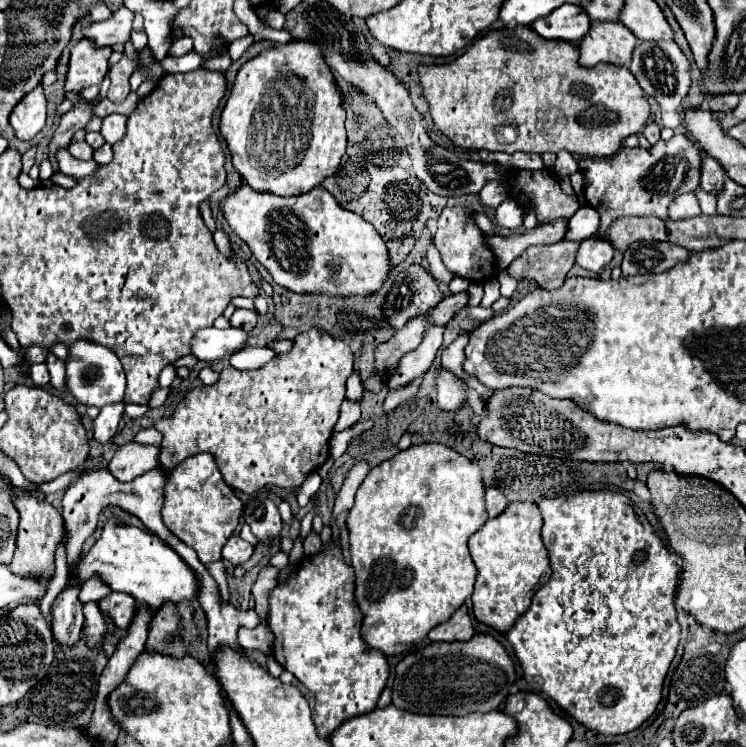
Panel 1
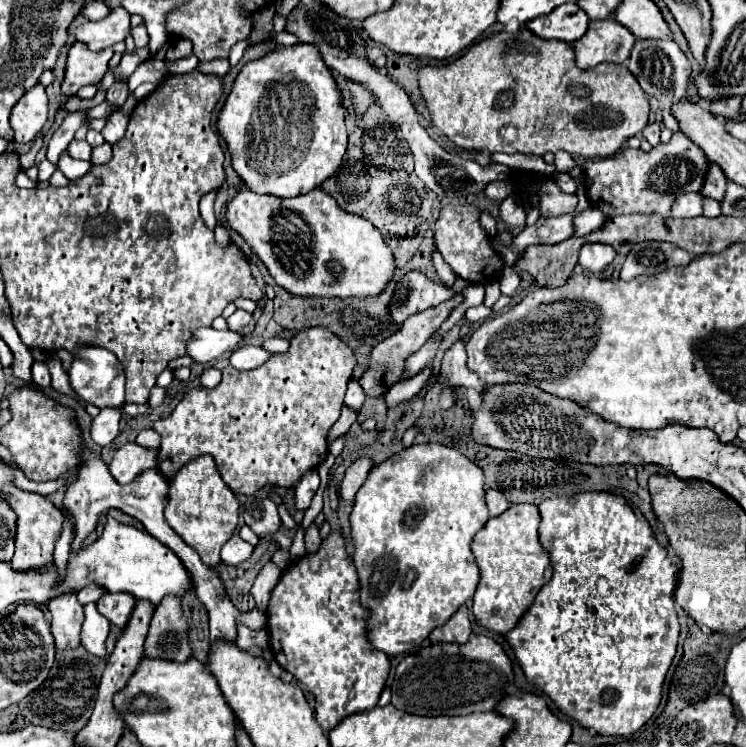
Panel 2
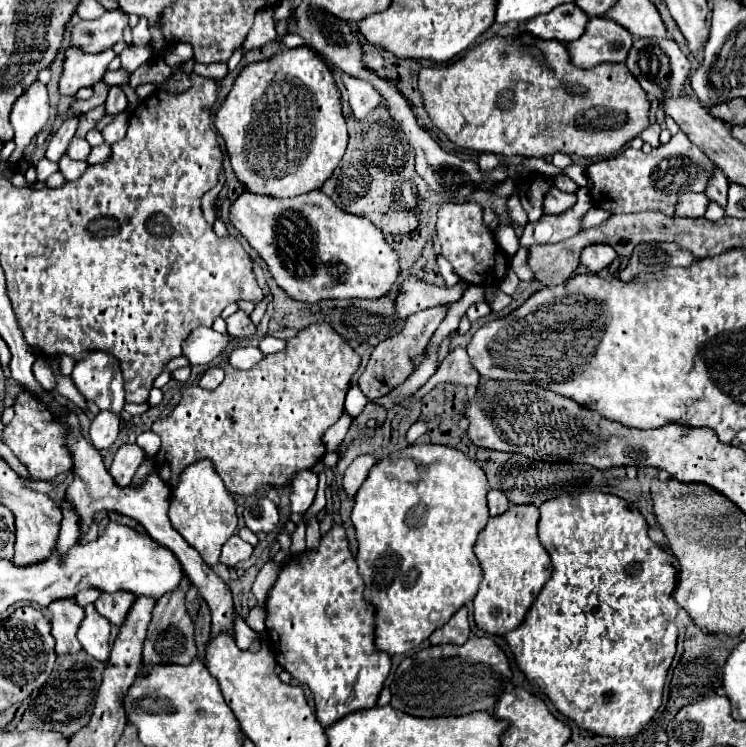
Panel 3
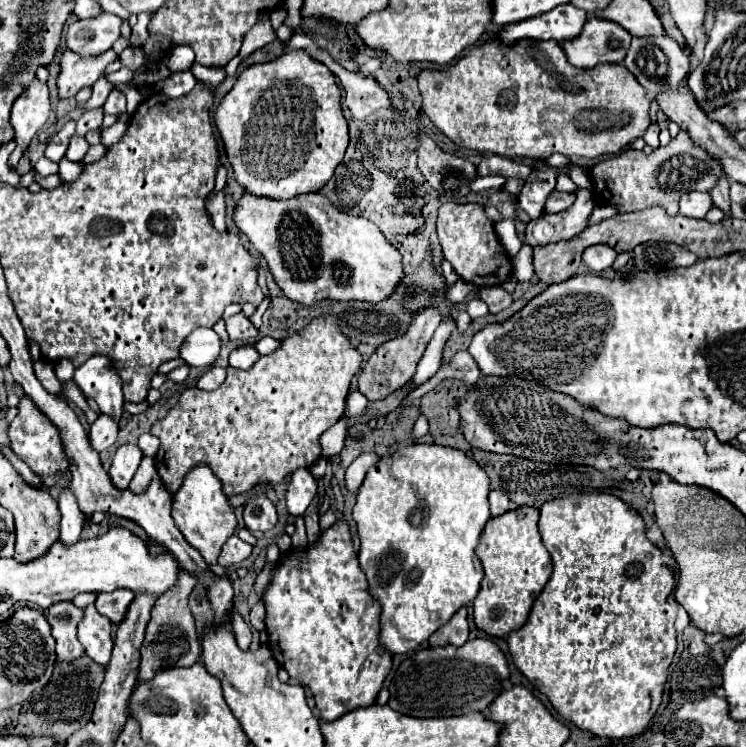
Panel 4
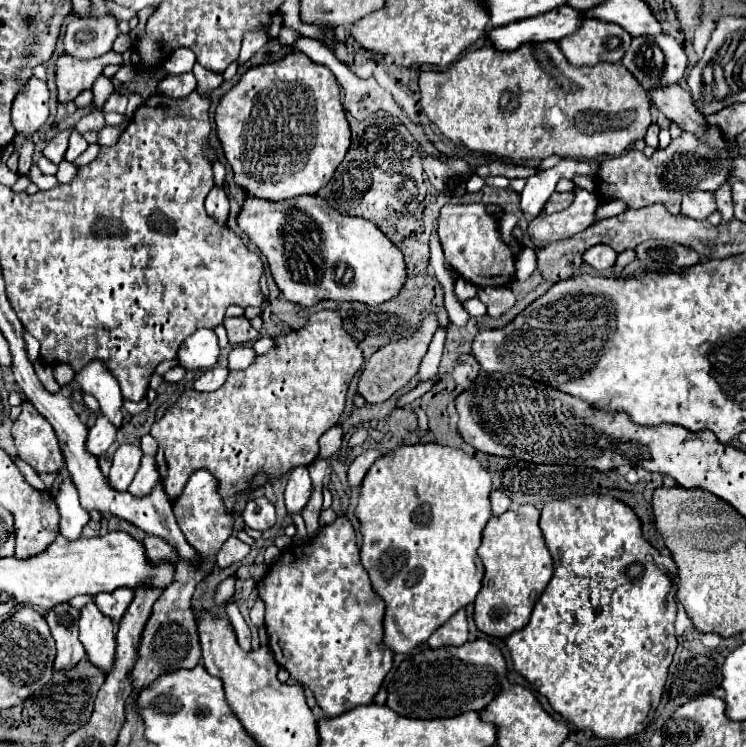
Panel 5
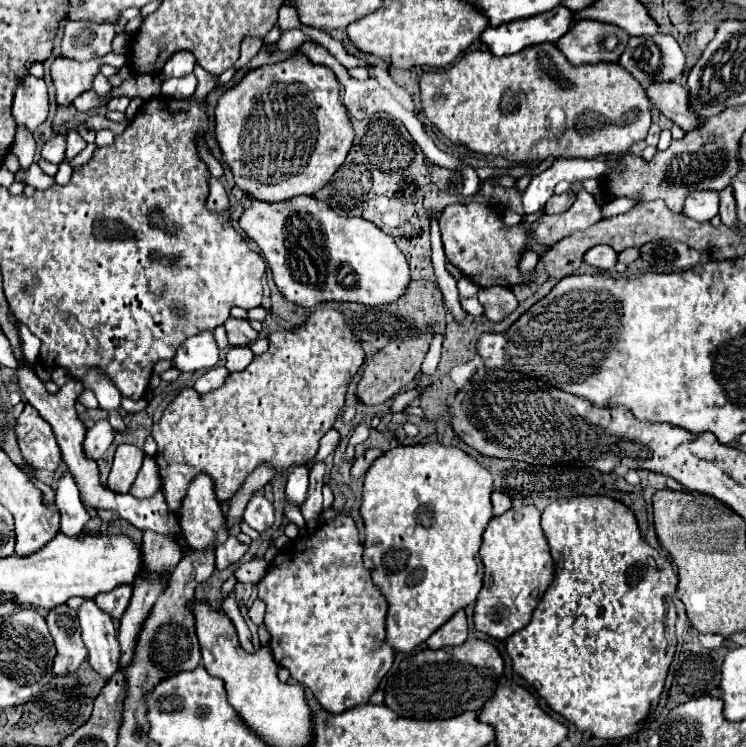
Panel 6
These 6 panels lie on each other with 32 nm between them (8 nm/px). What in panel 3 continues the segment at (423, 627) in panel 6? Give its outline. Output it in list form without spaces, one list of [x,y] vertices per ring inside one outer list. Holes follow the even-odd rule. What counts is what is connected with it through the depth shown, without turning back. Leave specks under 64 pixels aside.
[[[410,444],[378,460],[360,490],[352,510],[358,536],[358,570],[366,582],[364,596],[376,604],[376,648],[388,654],[406,654],[444,626],[452,614],[472,600],[482,580],[474,544],[490,514],[486,504],[488,480],[484,470],[464,452],[438,444]]]

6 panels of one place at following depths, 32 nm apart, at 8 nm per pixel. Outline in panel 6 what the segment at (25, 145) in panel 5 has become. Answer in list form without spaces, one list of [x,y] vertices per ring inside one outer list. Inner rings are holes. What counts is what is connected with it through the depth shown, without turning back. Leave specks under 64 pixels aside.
[[[16,128],[16,140],[14,140],[14,144],[12,144],[12,154],[18,156],[22,168],[28,168],[28,166],[32,164],[34,146],[36,146],[36,144],[34,144],[32,132],[28,132],[26,128]]]

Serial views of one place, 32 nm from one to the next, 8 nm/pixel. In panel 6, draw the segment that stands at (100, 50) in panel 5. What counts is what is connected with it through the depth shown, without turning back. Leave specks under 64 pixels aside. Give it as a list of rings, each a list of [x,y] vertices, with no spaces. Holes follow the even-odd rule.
[[[68,22],[62,36],[60,56],[78,62],[106,56],[112,50],[110,44],[114,36],[116,36],[116,28],[112,24]]]

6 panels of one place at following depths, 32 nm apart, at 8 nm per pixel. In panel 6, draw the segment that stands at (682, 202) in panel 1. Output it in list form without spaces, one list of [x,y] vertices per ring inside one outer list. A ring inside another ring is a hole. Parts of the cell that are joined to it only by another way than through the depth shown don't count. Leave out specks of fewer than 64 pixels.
[[[696,190],[688,194],[684,214],[698,222],[708,222],[712,216],[718,214],[720,208],[720,192],[716,190]]]

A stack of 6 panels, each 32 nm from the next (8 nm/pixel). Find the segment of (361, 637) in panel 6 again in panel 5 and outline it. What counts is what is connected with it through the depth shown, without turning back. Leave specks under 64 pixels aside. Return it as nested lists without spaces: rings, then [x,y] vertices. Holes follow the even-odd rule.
[[[338,516],[332,524],[320,528],[312,540],[286,546],[270,566],[266,578],[258,584],[258,594],[266,604],[268,644],[276,662],[290,672],[290,678],[314,692],[326,716],[340,716],[360,704],[372,704],[374,694],[392,668],[394,654],[382,640],[386,604],[374,592],[368,572],[360,564],[356,530],[346,516]]]

